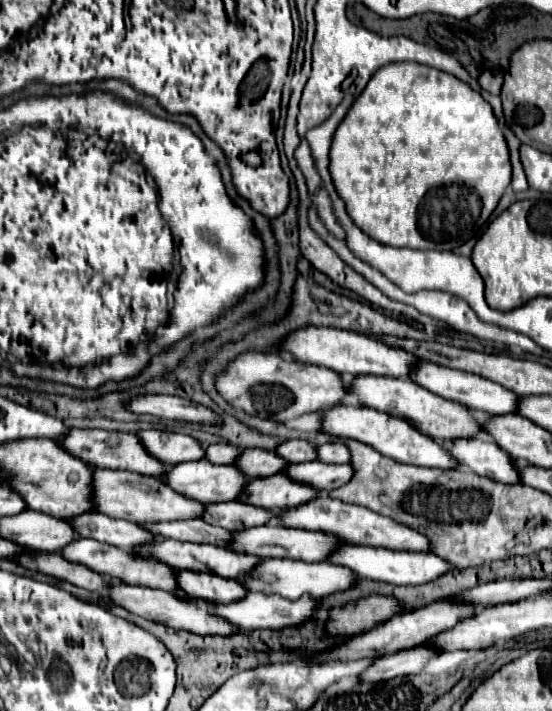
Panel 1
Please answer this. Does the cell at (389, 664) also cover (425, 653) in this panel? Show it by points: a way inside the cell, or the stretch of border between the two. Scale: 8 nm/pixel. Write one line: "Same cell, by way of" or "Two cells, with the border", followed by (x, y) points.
Same cell, by way of (407, 658)

